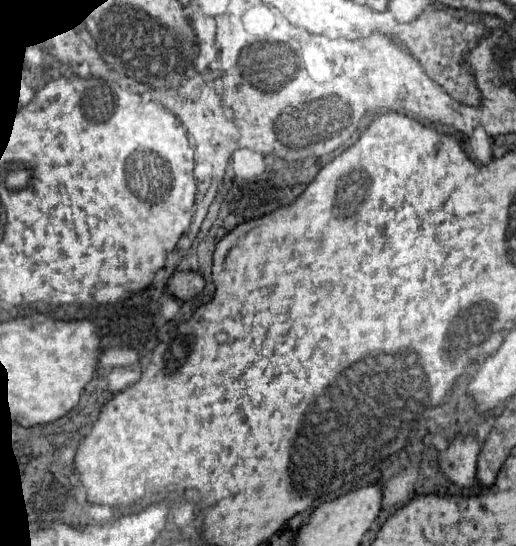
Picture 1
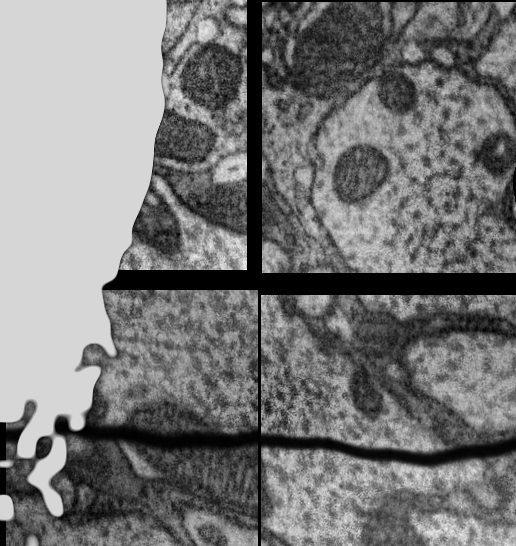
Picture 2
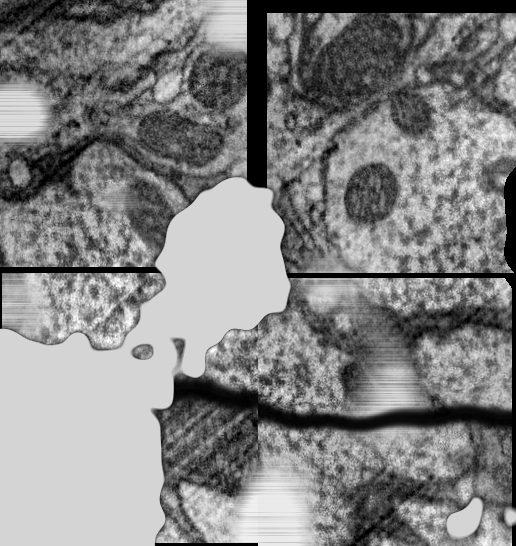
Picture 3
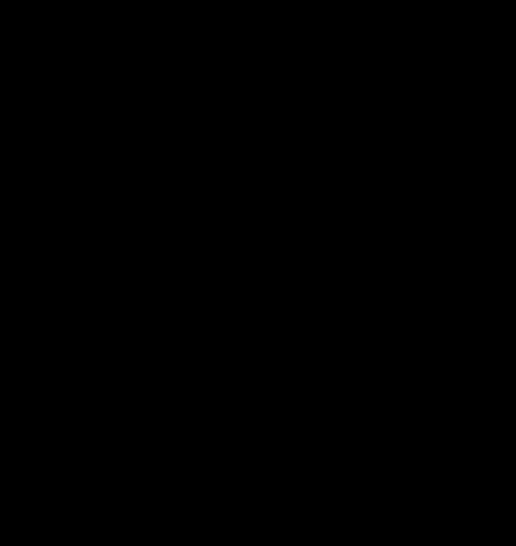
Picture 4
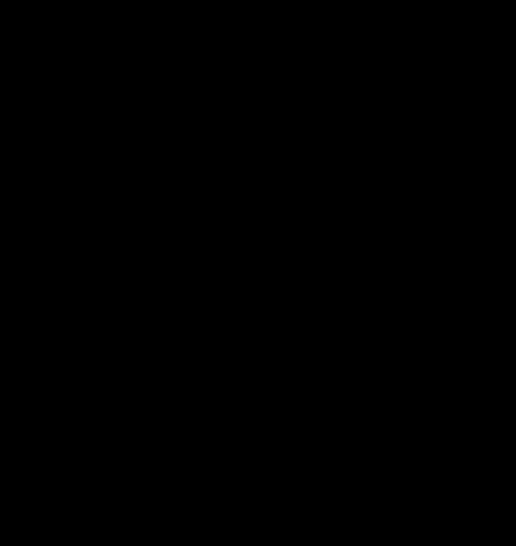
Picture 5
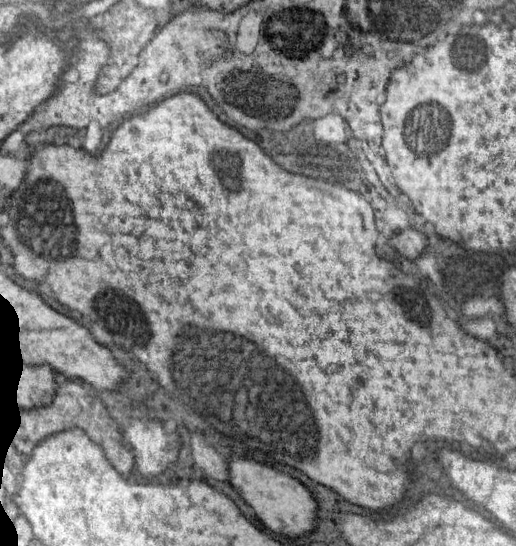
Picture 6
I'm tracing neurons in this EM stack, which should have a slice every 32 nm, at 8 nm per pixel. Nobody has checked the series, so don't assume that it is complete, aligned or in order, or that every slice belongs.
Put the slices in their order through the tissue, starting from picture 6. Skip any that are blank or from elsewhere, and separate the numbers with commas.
6, 1, 3, 2

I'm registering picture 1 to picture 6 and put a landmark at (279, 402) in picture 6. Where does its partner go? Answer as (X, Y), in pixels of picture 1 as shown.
(327, 430)

